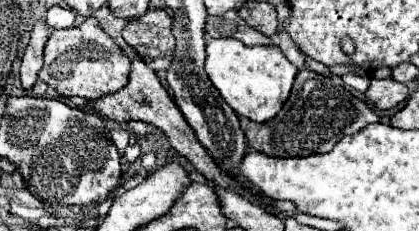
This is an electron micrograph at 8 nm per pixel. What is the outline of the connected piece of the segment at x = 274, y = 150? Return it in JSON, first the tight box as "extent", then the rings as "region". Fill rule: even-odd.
{"extent":[238,68,380,158],"region":[[[302,68],[296,76],[292,94],[286,100],[284,108],[278,112],[278,116],[264,124],[250,122],[242,116],[238,116],[238,120],[252,150],[258,150],[272,158],[296,158],[318,152],[330,152],[342,136],[354,134],[366,128],[368,124],[378,122],[380,118],[368,104],[352,96],[342,86],[342,82],[336,82],[330,76],[316,74],[310,68]]]}

